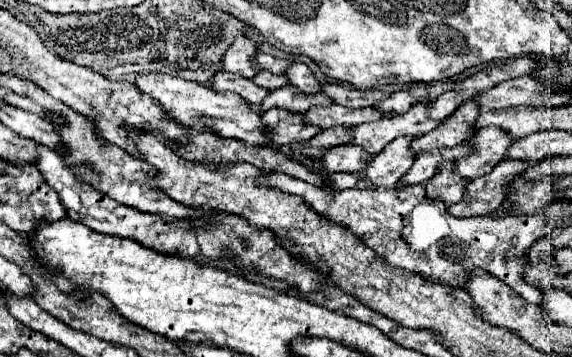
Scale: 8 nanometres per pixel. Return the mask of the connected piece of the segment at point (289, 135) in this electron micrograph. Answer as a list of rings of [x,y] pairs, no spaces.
[[[271,108],[263,112],[263,124],[267,124],[267,130],[271,132],[271,138],[275,144],[287,148],[293,142],[307,142],[313,136],[317,136],[323,128],[313,128],[311,124],[305,124],[303,114],[287,112],[283,108]]]

